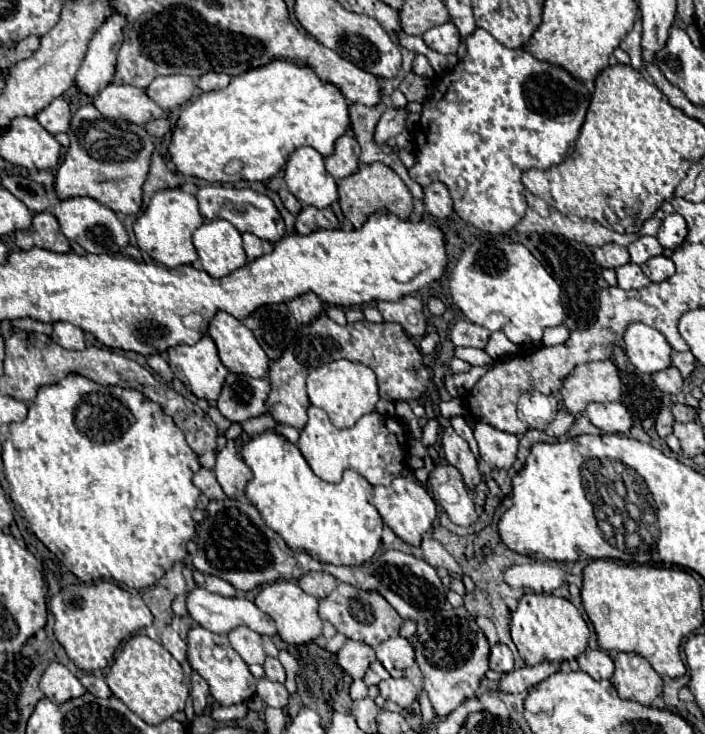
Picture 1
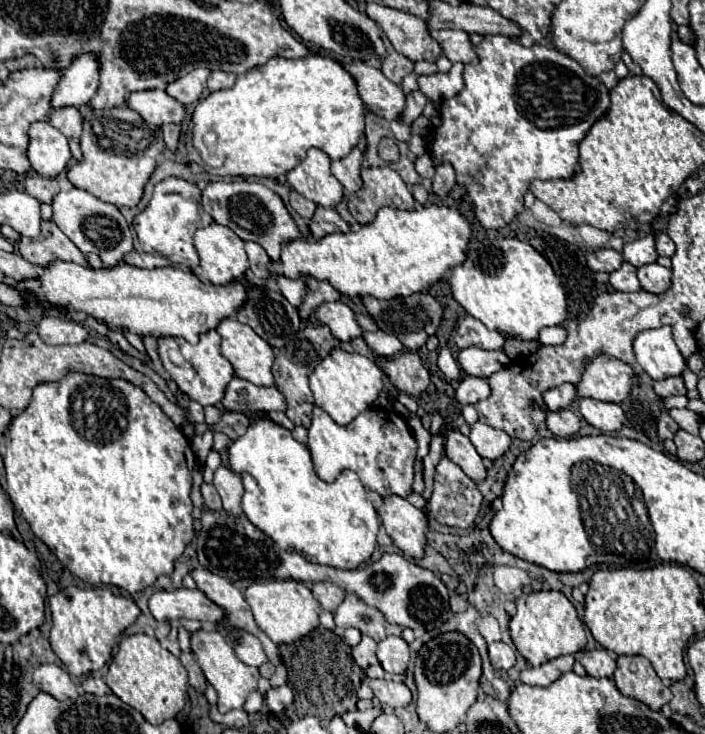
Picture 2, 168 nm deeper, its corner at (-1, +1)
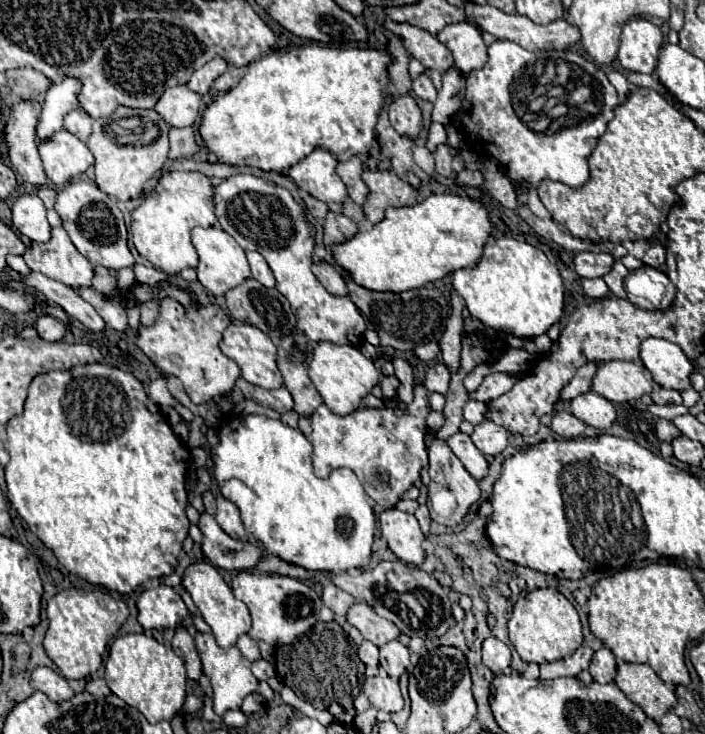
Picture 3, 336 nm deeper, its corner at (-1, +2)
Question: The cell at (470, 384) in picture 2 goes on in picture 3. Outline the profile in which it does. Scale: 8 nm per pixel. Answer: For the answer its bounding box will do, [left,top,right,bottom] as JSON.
[471,373,519,401]

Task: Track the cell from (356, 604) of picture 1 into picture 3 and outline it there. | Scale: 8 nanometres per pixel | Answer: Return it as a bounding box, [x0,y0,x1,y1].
[347,603,399,647]

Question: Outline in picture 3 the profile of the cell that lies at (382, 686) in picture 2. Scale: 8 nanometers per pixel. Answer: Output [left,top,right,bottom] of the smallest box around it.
[361,675,403,713]

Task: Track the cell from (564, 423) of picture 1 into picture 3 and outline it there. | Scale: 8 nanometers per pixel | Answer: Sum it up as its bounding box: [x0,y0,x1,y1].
[551,411,587,439]

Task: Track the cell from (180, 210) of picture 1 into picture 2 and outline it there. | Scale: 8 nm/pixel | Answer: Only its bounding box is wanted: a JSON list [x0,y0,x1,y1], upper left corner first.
[133,178,213,268]

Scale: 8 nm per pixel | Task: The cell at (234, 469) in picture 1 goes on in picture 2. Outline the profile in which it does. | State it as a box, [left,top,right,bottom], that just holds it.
[213,466,243,514]

